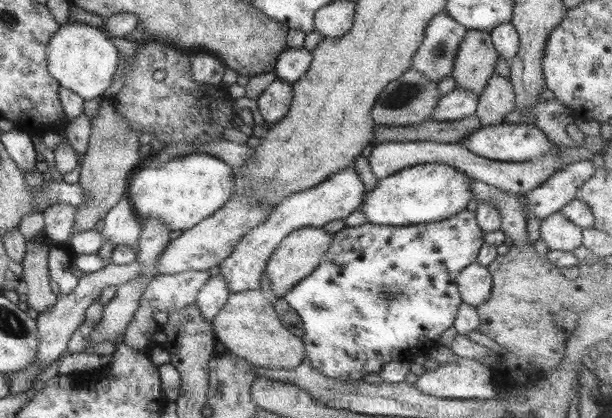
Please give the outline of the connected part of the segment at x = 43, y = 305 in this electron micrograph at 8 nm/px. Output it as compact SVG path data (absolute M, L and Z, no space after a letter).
M36 237L29 242L29 247L22 259L23 289L28 296L27 303L39 313L47 313L56 305L58 295L50 288L48 269L48 253L52 248L51 243L42 237Z

